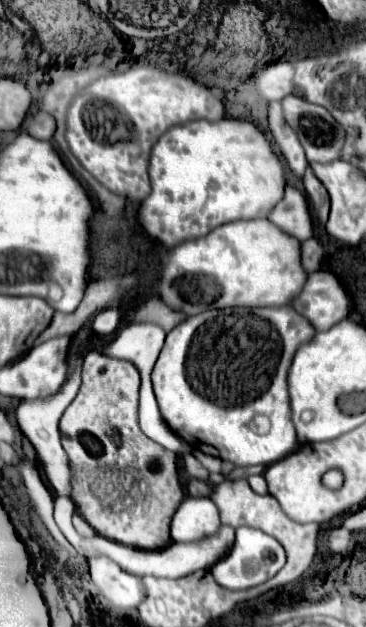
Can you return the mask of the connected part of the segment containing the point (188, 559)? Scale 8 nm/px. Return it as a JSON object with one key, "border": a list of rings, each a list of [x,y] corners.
{"border":[[[222,526],[220,532],[216,536],[208,536],[206,540],[200,540],[200,542],[194,542],[194,544],[178,544],[178,542],[172,542],[168,544],[164,550],[158,550],[158,552],[146,552],[146,550],[138,550],[138,548],[130,548],[130,546],[124,546],[124,544],[118,544],[118,542],[112,542],[112,540],[106,540],[102,538],[102,548],[98,548],[98,544],[94,540],[88,540],[80,534],[72,530],[64,530],[64,534],[68,536],[70,544],[82,554],[82,556],[90,556],[90,554],[96,554],[96,552],[110,552],[110,558],[128,574],[134,574],[134,576],[158,576],[158,578],[184,578],[196,570],[206,570],[206,568],[212,568],[218,560],[222,560],[232,544],[234,544],[234,534],[230,530],[230,526]]]}

